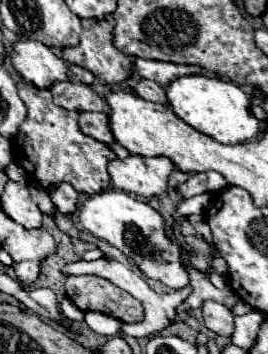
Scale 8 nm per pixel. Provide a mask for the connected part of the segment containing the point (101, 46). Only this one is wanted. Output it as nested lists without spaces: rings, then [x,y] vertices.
[[[84,18],[82,20],[82,36],[80,36],[78,46],[64,48],[62,58],[70,64],[90,70],[98,80],[102,80],[106,84],[118,84],[118,82],[126,80],[126,76],[130,76],[130,72],[132,72],[132,58],[128,58],[126,54],[118,52],[112,46],[112,28],[114,28],[114,24],[110,20]]]

